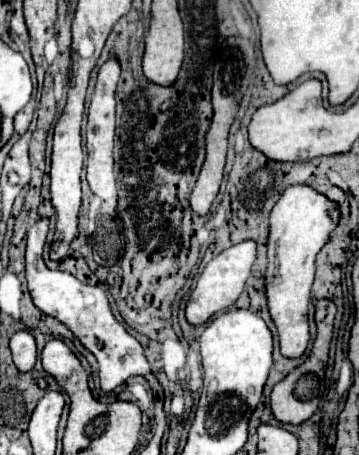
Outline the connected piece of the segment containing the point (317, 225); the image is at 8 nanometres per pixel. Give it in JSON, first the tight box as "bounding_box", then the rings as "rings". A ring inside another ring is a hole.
{"bounding_box":[266,185,338,357],"rings":[[[308,185],[288,187],[270,211],[270,235],[268,235],[268,269],[266,269],[266,297],[268,311],[278,329],[280,353],[284,357],[300,357],[310,339],[308,331],[308,305],[310,287],[314,281],[314,259],[320,247],[326,243],[330,231],[338,223],[338,209],[328,203],[324,195]]]}

